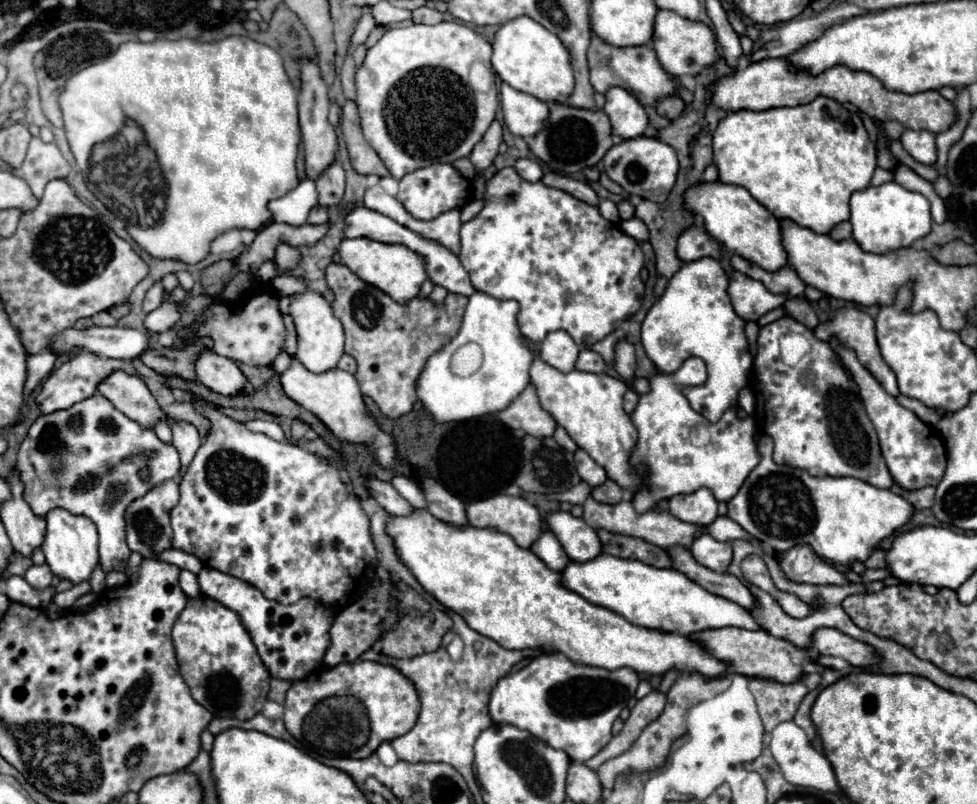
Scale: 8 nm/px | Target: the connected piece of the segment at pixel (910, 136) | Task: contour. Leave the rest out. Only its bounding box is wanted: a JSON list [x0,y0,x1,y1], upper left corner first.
[901,130,937,164]

